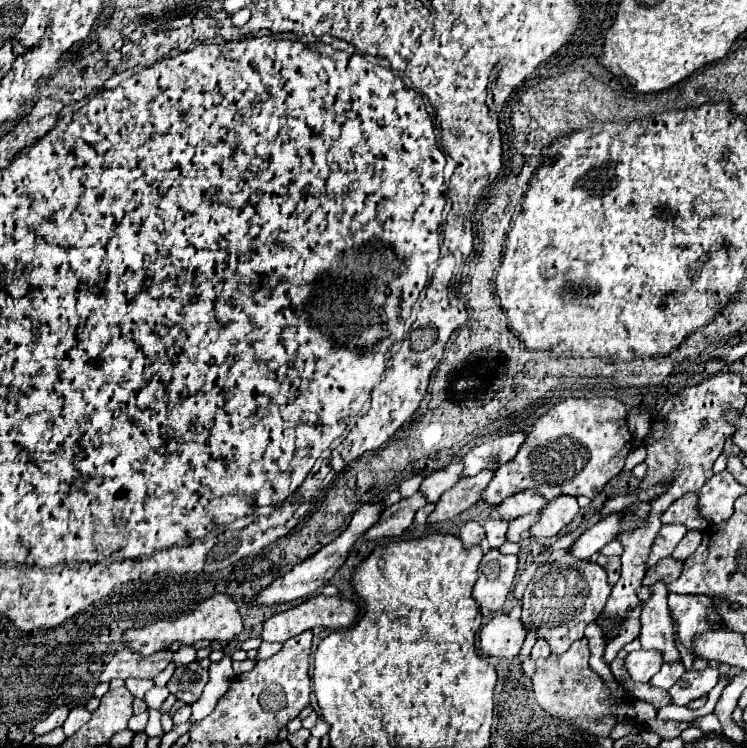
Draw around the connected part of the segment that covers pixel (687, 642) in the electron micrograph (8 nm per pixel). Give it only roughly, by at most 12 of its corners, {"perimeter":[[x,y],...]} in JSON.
{"perimeter":[[668,594],[682,646],[696,660],[694,638],[720,630],[708,620],[712,600],[702,594]]}

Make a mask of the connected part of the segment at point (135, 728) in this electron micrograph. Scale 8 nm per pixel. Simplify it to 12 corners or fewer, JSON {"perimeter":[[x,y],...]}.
{"perimeter":[[147,711],[132,716],[128,729],[144,731],[149,715]]}

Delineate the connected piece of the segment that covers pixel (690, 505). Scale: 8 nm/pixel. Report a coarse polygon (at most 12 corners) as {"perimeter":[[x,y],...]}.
{"perimeter":[[696,494],[678,498],[662,524],[684,524],[702,532],[708,522],[696,508]]}

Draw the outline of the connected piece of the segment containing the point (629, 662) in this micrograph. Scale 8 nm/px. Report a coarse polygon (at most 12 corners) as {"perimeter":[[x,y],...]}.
{"perimeter":[[654,650],[630,652],[624,662],[630,678],[646,684],[660,670]]}

